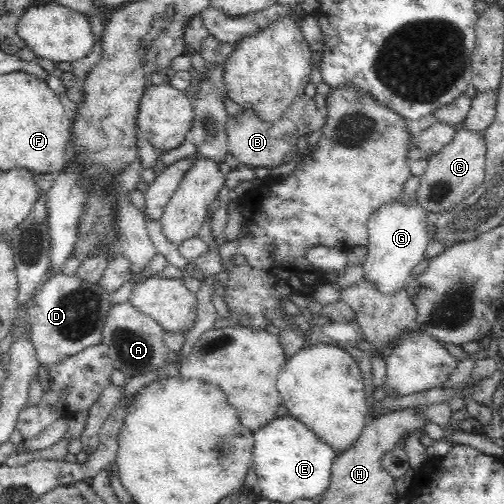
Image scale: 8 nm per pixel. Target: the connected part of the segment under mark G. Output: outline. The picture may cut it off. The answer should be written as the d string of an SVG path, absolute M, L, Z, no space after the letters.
M396 199L392 204L382 204L367 222L369 239L367 254L362 265L363 279L373 281L378 292L391 296L402 292L412 278L412 270L425 258L425 248L430 239L426 234L424 216L428 214L420 204L404 205Z

